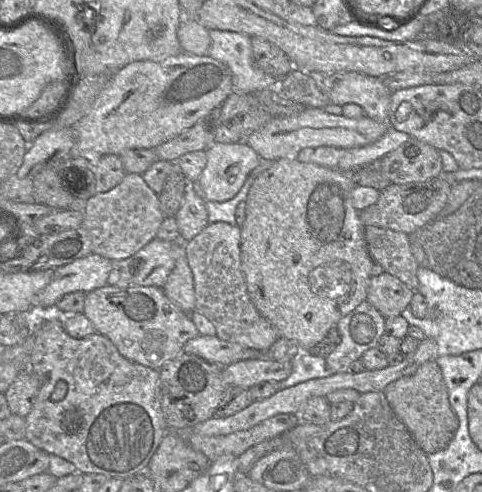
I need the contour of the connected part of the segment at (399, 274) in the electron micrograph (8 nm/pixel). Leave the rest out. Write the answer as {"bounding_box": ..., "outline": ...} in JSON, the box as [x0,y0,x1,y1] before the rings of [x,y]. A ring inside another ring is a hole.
{"bounding_box":[365,226,419,291],"outline":[[[365,226],[365,240],[372,260],[413,291],[418,290],[419,264],[413,256],[410,236],[377,226]]]}

